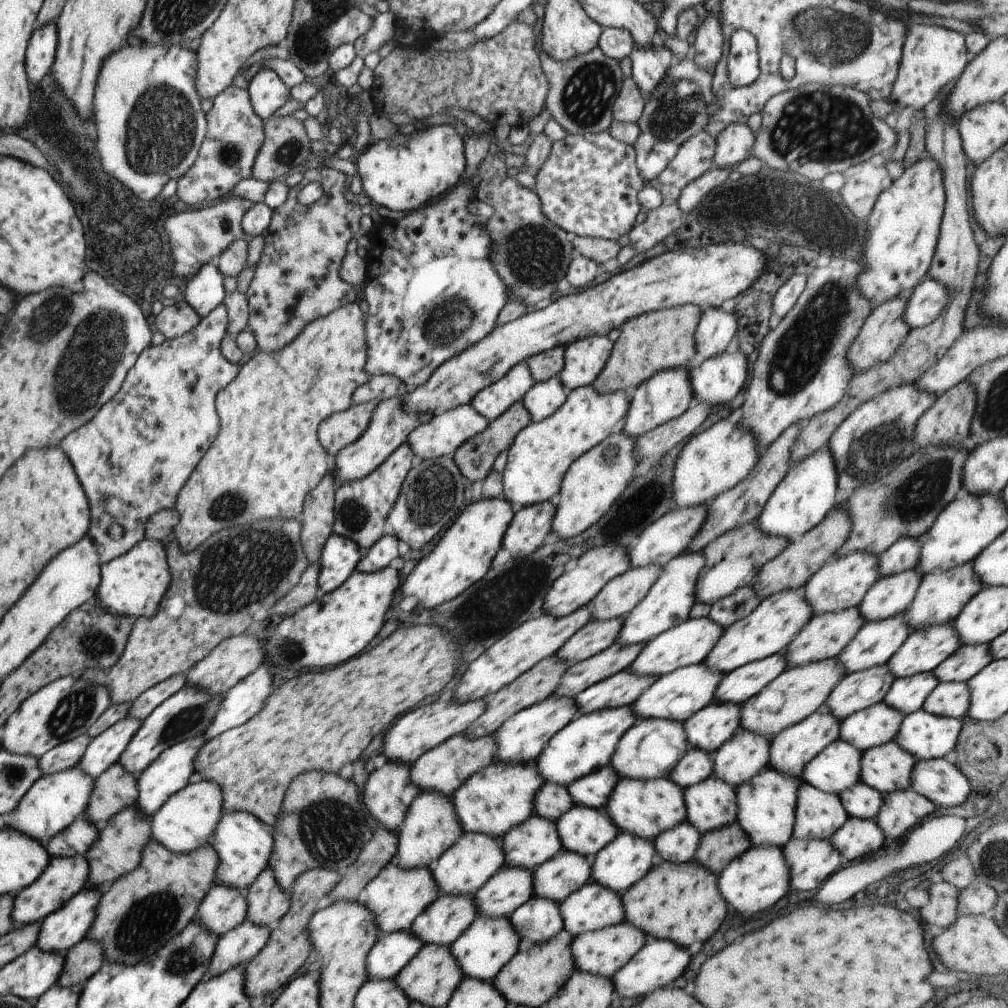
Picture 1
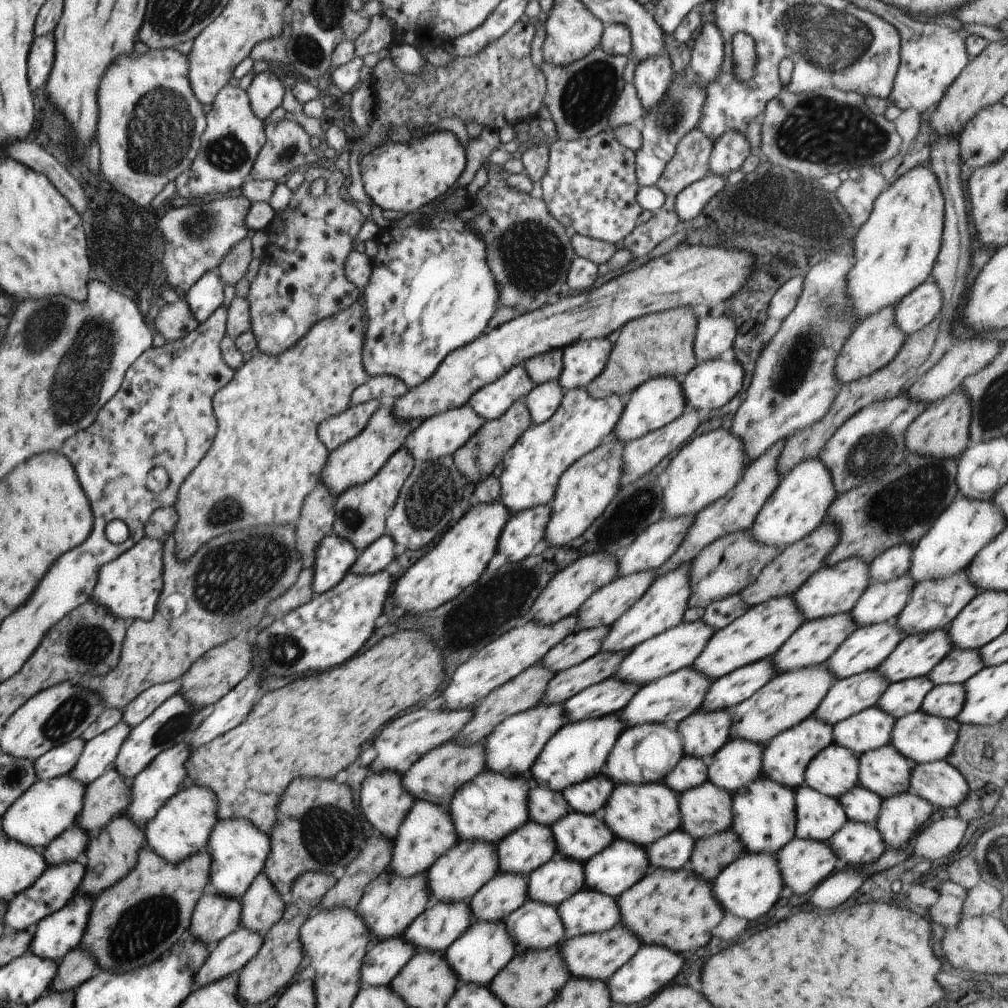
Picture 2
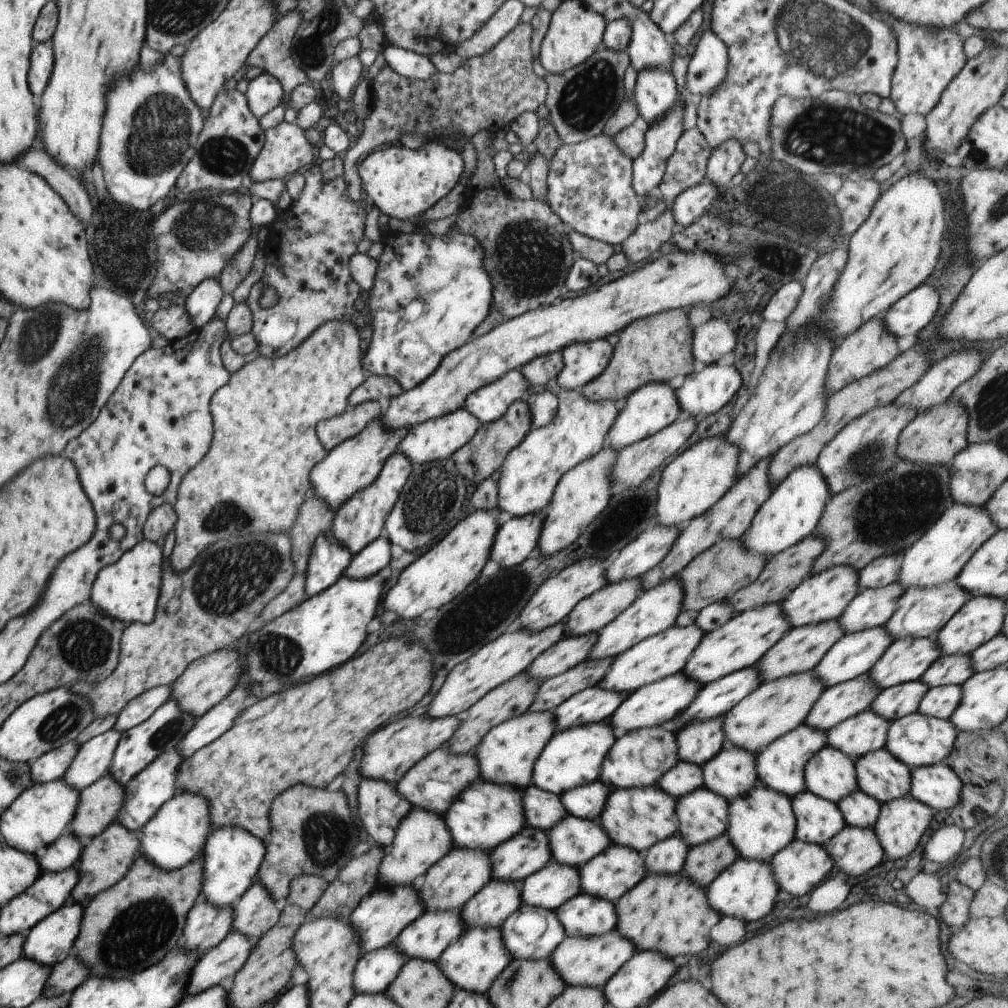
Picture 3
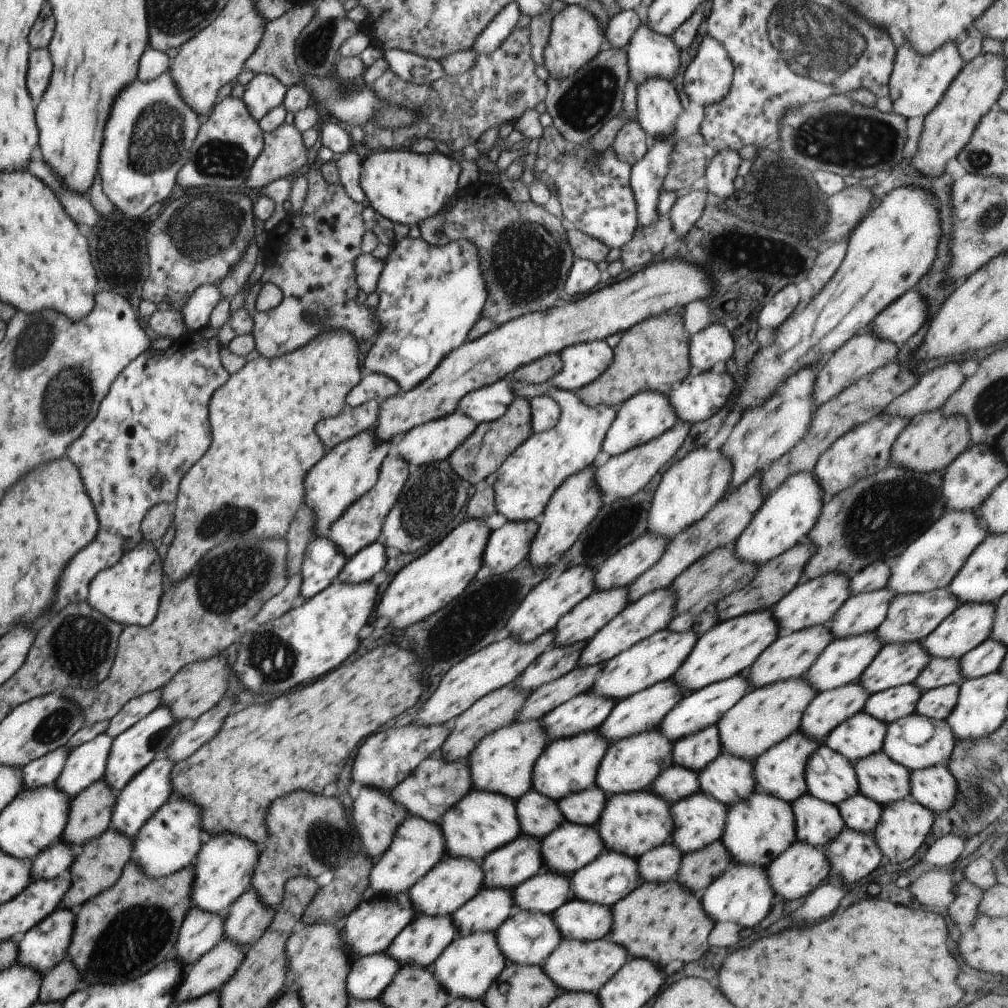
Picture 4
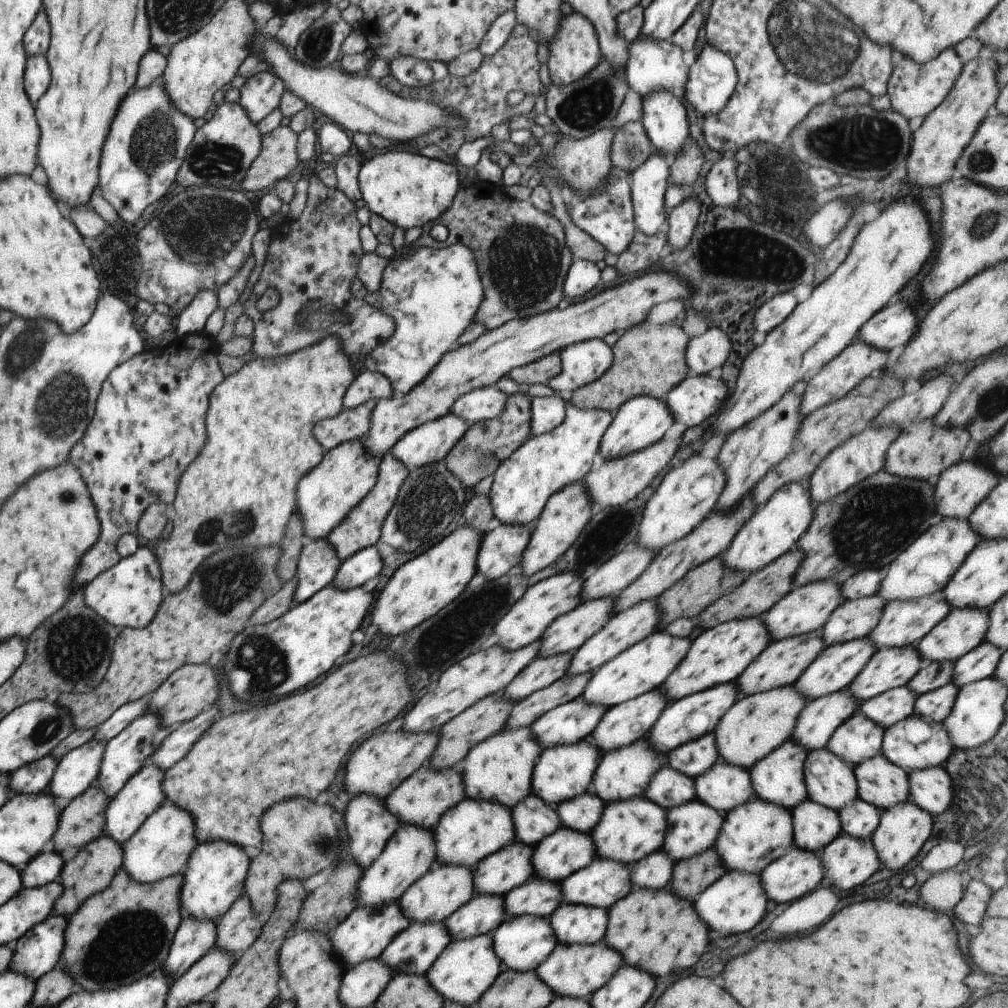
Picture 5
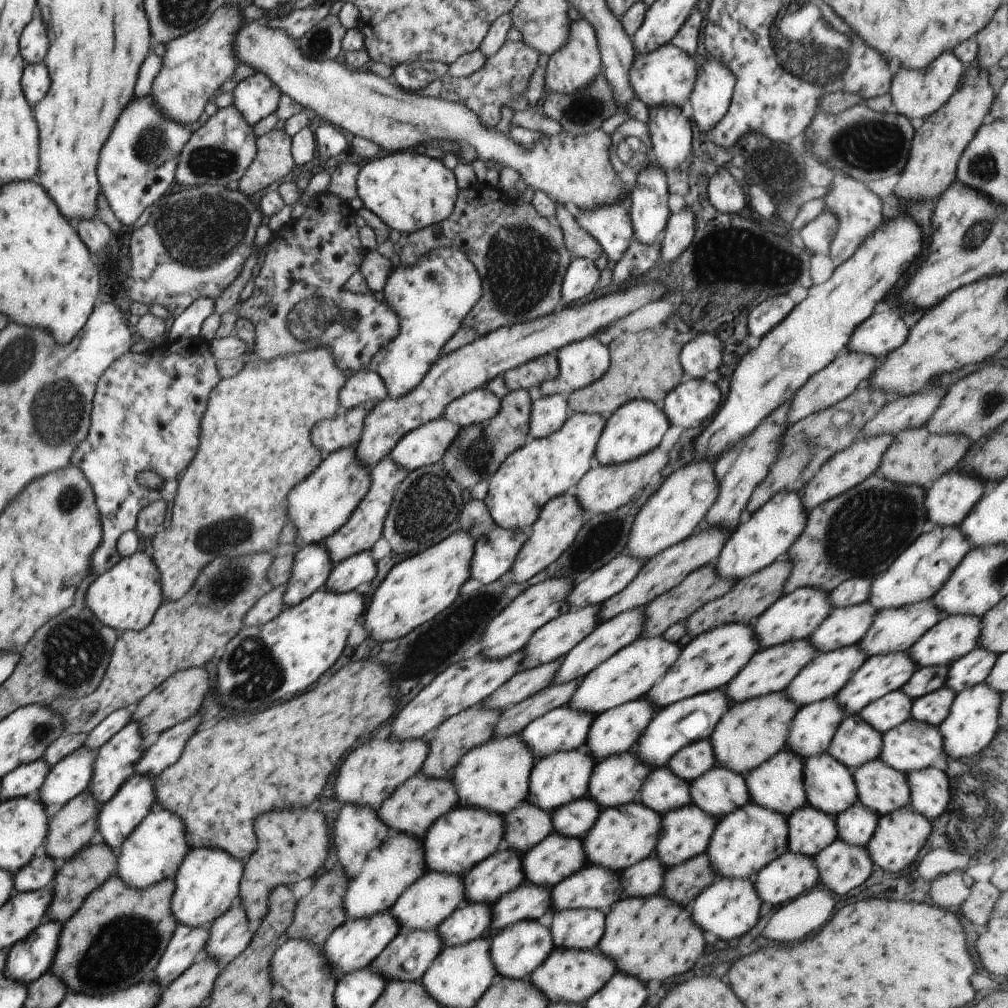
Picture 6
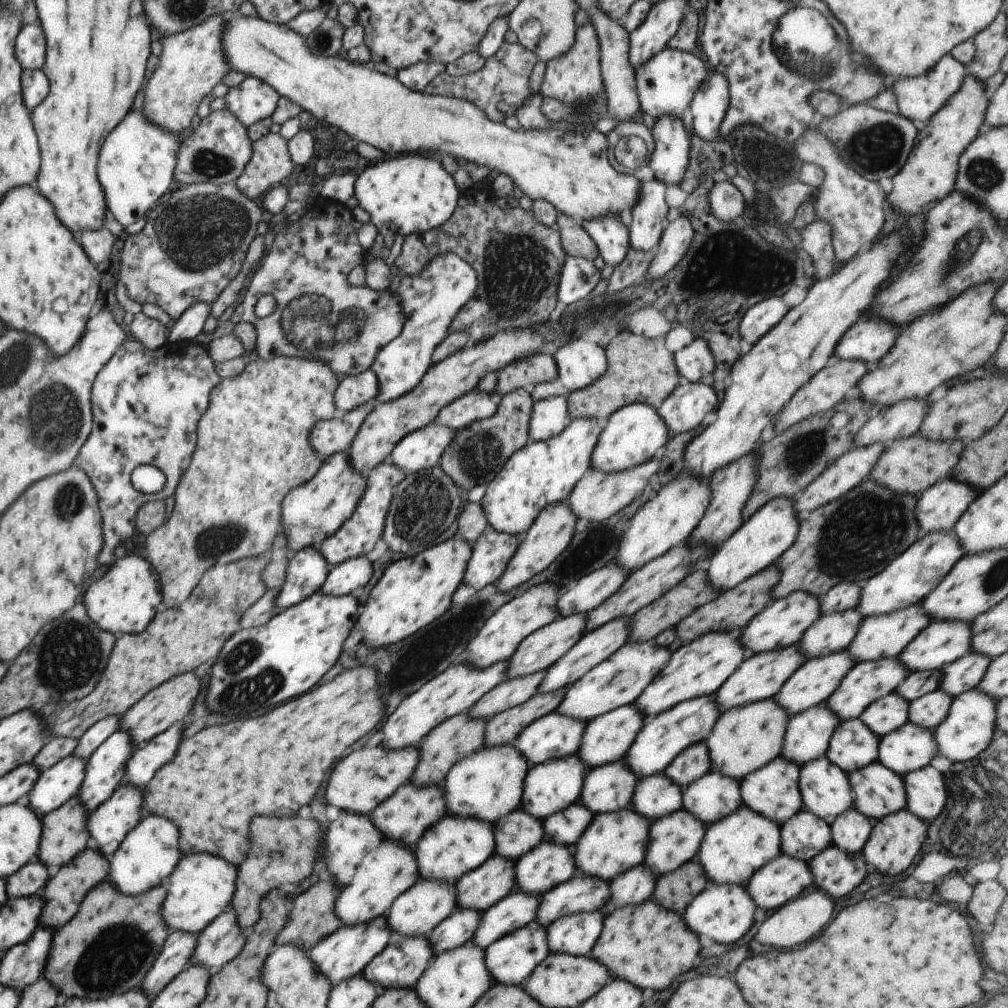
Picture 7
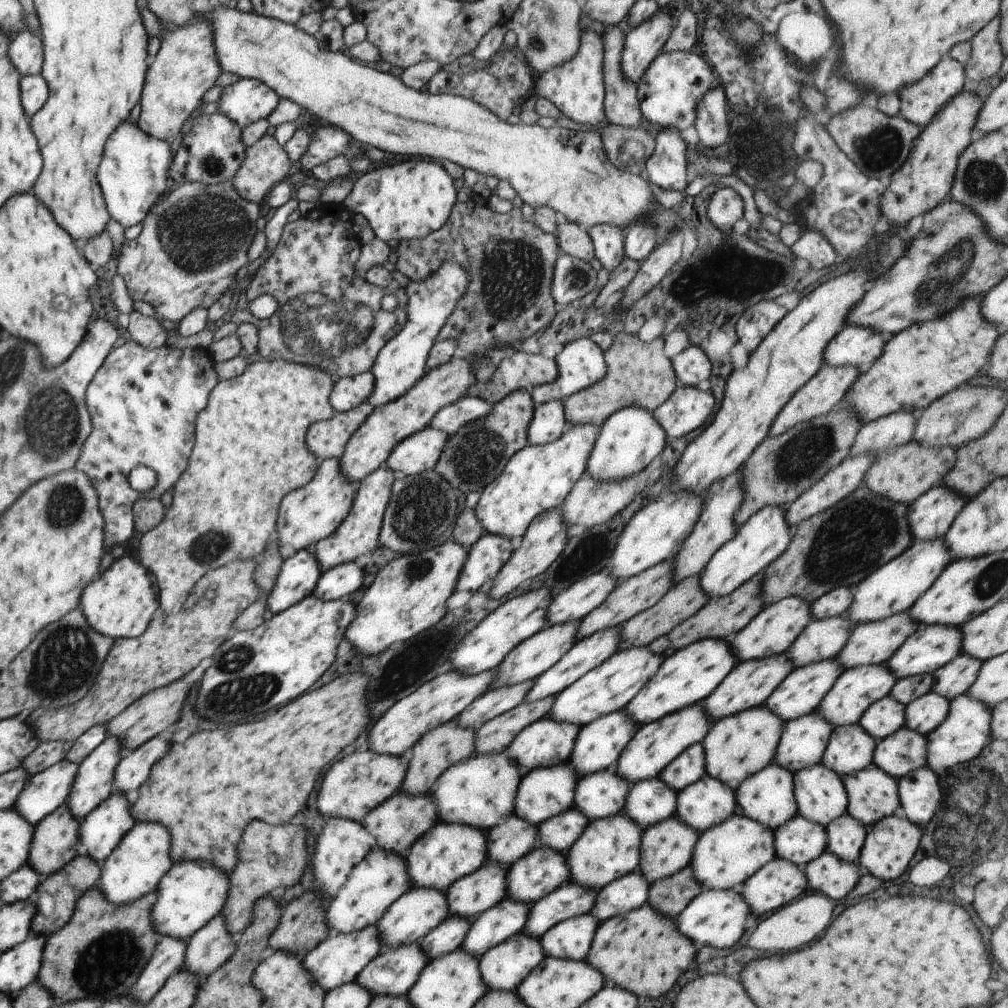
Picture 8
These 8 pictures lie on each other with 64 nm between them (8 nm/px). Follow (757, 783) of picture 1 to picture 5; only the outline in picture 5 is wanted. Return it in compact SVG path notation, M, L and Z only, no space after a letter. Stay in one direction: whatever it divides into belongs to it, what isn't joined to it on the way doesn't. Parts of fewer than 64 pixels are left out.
M753 796L744 805L723 814L723 823L714 850L728 872L759 874L794 845L792 814L788 808Z

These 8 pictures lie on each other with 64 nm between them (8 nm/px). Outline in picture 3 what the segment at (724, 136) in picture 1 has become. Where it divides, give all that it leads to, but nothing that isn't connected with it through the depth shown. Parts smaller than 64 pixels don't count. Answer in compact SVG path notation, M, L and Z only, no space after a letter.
M726 140L711 152L706 177L716 188L722 189L726 184L731 185L732 176L740 171L747 157L742 146L740 140Z

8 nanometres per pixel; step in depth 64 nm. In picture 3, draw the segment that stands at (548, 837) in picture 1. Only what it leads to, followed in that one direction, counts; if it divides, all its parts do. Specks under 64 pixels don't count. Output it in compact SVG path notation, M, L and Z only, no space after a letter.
M527 825L490 852L492 877L512 882L523 881L546 866L552 858L548 850L548 838L544 838L540 830L534 832Z

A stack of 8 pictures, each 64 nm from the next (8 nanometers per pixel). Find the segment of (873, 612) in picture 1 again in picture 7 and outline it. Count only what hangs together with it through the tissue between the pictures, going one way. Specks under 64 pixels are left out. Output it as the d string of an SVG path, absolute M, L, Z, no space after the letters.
M858 608L821 615L797 642L802 656L806 659L822 658L847 650L862 626L862 620L864 616Z

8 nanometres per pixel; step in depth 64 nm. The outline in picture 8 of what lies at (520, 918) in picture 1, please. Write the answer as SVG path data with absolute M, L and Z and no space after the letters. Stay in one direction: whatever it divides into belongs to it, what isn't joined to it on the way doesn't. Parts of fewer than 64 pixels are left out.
M518 932L502 944L490 948L478 964L489 990L516 990L526 976L546 958L540 939Z

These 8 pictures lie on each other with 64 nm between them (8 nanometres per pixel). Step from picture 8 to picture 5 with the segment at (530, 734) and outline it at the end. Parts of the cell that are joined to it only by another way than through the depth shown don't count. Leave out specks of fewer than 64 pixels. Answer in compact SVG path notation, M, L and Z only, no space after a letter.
M580 698L572 700L566 704L557 706L541 716L531 724L532 736L540 742L543 750L546 747L552 747L560 744L571 744L578 740L589 738L592 731L598 726L598 722L602 720L602 716L608 712L608 706L600 706L600 704L586 704Z

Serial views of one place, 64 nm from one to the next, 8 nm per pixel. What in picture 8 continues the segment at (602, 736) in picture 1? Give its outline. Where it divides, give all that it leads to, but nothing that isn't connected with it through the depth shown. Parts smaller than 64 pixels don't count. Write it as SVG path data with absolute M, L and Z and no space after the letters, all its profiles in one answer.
M569 761L526 772L522 777L520 786L518 786L518 792L516 792L514 813L518 814L522 820L526 820L532 826L537 827L544 820L562 814L562 812L574 806L574 790L576 790L578 781L578 772L572 768Z

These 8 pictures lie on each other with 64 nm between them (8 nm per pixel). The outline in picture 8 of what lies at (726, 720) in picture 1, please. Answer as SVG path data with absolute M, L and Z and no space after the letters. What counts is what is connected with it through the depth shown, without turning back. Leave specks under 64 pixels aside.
M700 743L686 748L659 774L660 780L672 790L680 792L704 776L704 748Z

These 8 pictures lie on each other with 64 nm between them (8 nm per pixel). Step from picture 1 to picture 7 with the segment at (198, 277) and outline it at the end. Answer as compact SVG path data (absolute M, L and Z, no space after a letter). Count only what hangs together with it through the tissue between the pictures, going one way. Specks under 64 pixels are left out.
M198 302L186 310L182 317L173 320L170 324L171 330L167 335L167 342L192 341L204 330L204 322L211 315L211 304L208 302Z

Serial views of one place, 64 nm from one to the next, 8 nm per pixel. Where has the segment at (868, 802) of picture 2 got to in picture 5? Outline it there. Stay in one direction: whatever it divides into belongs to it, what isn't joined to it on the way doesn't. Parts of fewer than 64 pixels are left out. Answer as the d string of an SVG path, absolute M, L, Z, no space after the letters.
M856 798L838 812L843 833L862 840L873 836L882 813L876 806L864 802L862 798Z

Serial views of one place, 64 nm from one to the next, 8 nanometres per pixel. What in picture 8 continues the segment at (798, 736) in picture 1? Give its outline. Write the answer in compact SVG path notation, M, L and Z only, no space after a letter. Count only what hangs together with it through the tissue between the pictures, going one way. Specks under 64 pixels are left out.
M776 762L745 778L735 790L735 796L738 810L741 809L746 818L756 820L772 830L778 829L798 815L798 804L794 794L794 772L778 766Z

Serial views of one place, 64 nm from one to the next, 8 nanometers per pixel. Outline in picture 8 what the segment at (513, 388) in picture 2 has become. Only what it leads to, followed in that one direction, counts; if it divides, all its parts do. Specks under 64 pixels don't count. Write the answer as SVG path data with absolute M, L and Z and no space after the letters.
M466 394L456 402L439 410L436 416L432 418L430 425L432 428L438 428L438 430L442 430L449 435L455 433L465 424L490 414L494 405L488 404L486 400L482 400L478 396L468 396Z

